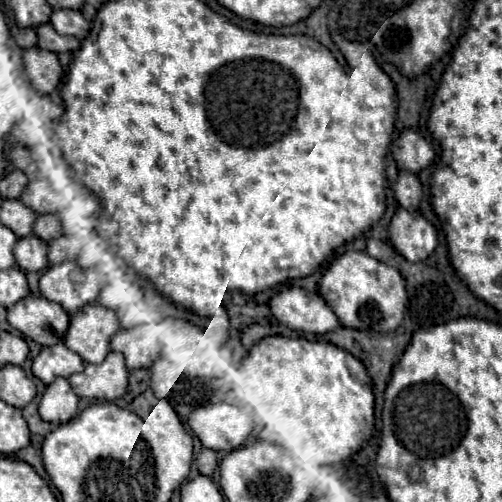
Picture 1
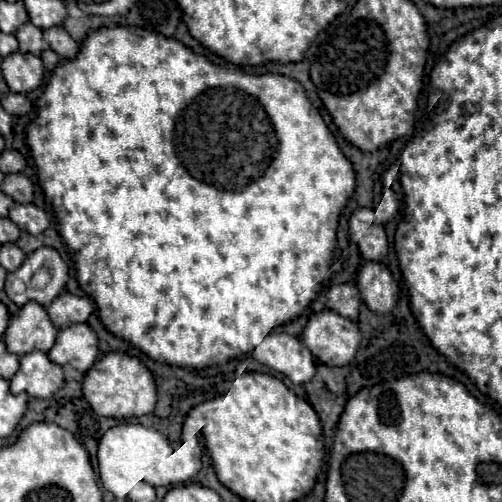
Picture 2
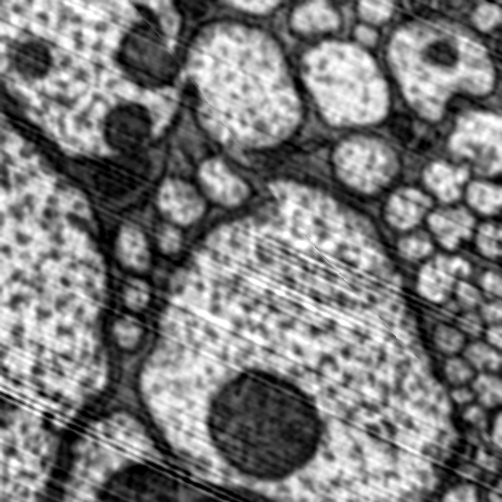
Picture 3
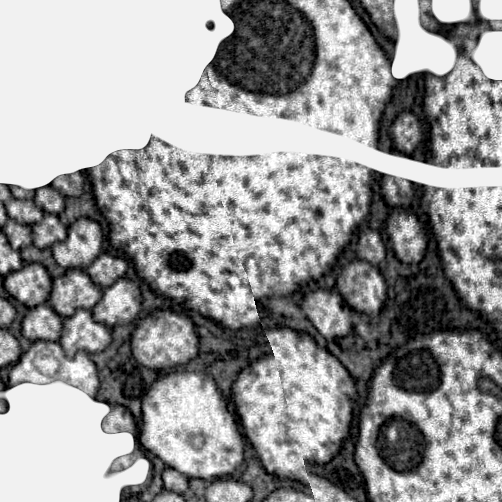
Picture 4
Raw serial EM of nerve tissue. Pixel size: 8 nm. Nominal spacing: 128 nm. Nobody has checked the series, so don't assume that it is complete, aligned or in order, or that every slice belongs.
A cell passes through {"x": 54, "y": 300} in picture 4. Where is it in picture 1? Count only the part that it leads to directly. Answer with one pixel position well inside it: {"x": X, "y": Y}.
{"x": 89, "y": 332}

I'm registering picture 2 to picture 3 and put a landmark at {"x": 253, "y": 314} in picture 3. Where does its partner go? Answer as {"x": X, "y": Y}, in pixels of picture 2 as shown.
{"x": 238, "y": 257}

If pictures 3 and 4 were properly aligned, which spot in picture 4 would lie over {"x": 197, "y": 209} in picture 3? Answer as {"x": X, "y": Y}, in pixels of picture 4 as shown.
{"x": 344, "y": 277}

